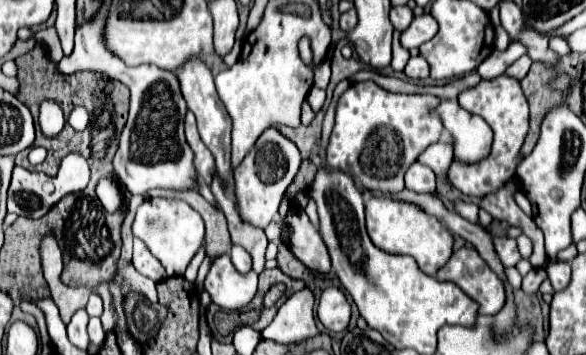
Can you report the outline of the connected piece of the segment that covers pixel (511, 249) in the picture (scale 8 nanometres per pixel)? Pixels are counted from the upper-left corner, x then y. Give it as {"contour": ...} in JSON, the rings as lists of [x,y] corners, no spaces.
{"contour":[[[491,235],[491,239],[493,239],[493,245],[495,245],[495,251],[497,251],[499,259],[503,259],[503,265],[505,267],[515,267],[515,263],[521,259],[515,239],[503,237],[503,235],[497,235],[497,237]]]}

